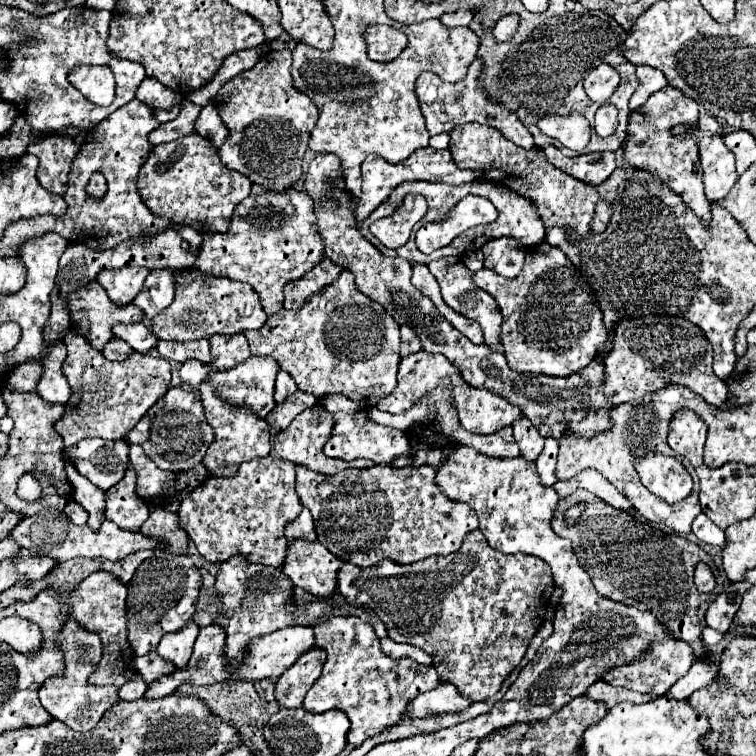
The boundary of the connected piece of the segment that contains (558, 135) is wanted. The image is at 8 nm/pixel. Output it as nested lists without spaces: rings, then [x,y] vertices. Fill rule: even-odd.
[[[578,113],[564,115],[564,117],[560,117],[560,115],[544,115],[540,119],[540,129],[548,137],[558,139],[568,149],[574,149],[574,151],[582,151],[590,141],[590,125]]]

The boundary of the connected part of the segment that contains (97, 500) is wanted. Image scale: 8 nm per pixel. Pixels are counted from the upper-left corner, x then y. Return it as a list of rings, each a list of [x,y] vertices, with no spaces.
[[[64,449],[64,461],[66,461],[68,481],[70,481],[72,487],[74,487],[72,499],[74,499],[76,503],[80,503],[80,505],[88,511],[88,515],[90,515],[88,525],[90,525],[92,529],[98,529],[100,523],[104,521],[104,491],[102,491],[100,487],[92,485],[92,483],[88,483],[88,479],[76,471],[76,467],[74,467],[74,463],[70,461],[66,449]]]

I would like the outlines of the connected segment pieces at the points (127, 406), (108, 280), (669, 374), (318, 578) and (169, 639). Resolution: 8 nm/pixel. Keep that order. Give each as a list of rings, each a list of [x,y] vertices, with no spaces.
[[[70,327],[62,341],[68,347],[62,371],[70,383],[72,397],[64,405],[64,415],[54,423],[54,427],[64,439],[66,449],[86,438],[121,440],[160,399],[160,395],[170,389],[170,363],[164,357],[132,351],[124,361],[108,361],[80,331],[76,331],[76,327]]]
[[[122,267],[116,271],[100,271],[96,281],[108,291],[114,303],[130,303],[144,285],[144,279],[150,269],[146,267]]]
[[[640,315],[640,319],[620,323],[620,327],[616,327],[616,347],[604,357],[604,379],[600,385],[604,397],[610,403],[626,403],[672,383],[692,389],[714,407],[724,407],[728,401],[728,387],[712,371],[712,345],[706,341],[700,327],[688,323],[686,319],[676,319],[676,315]]]
[[[294,539],[288,543],[286,559],[284,559],[284,573],[292,579],[292,583],[316,597],[328,597],[336,589],[336,571],[340,569],[340,559],[336,559],[320,541],[306,541]]]
[[[188,621],[180,631],[164,635],[158,645],[160,657],[170,661],[176,669],[186,669],[192,657],[192,647],[196,643],[198,633],[200,633],[200,627],[194,621]]]

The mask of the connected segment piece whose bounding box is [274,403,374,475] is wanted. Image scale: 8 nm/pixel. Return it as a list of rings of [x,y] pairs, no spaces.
[[[316,403],[314,407],[298,413],[294,417],[294,421],[282,429],[280,433],[276,433],[274,437],[274,453],[280,457],[280,459],[288,459],[292,463],[298,463],[298,465],[304,465],[312,471],[318,471],[318,473],[324,473],[324,475],[334,475],[336,471],[342,471],[342,469],[348,469],[348,467],[372,467],[374,462],[369,459],[354,459],[353,461],[344,461],[344,459],[332,459],[332,457],[326,457],[322,453],[324,449],[324,443],[332,437],[332,427],[334,427],[334,417],[330,415],[330,411],[324,411],[324,407],[320,407],[320,403]]]

